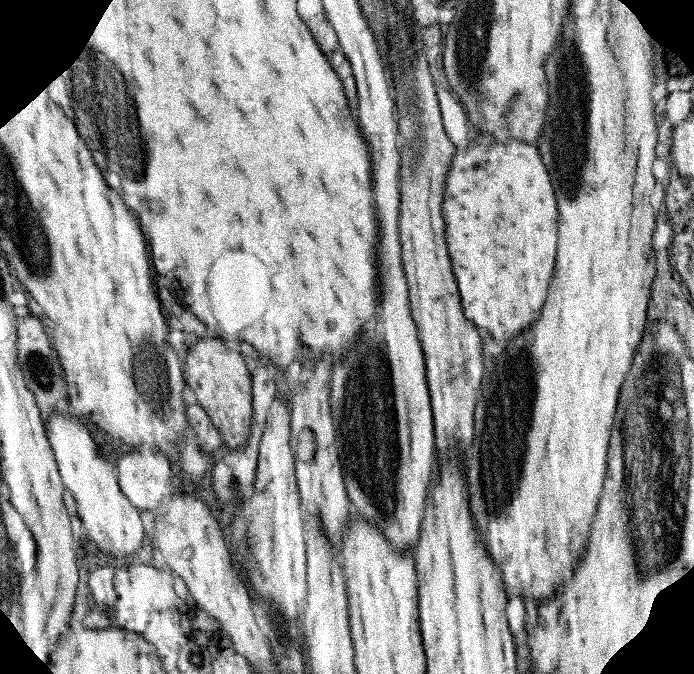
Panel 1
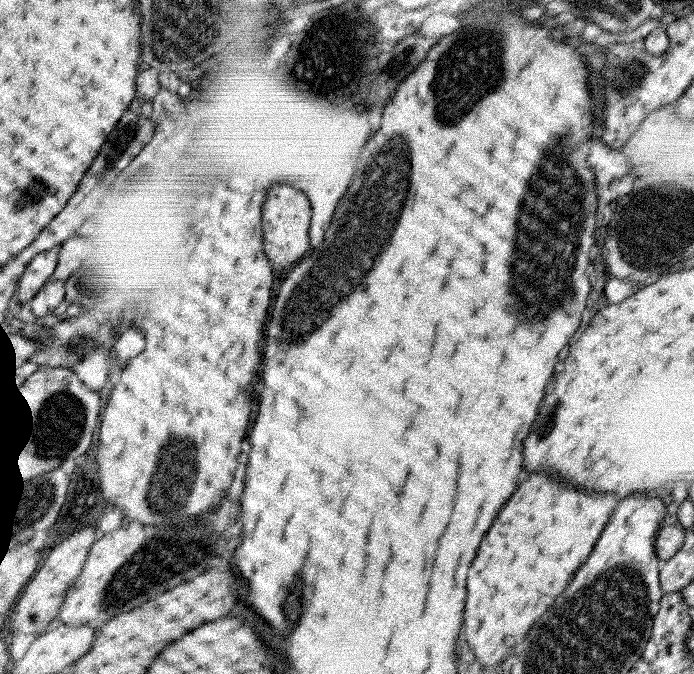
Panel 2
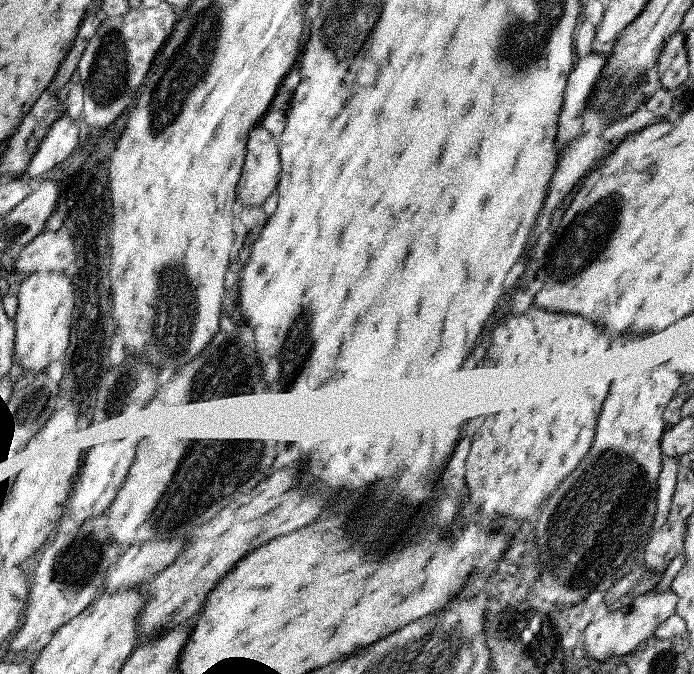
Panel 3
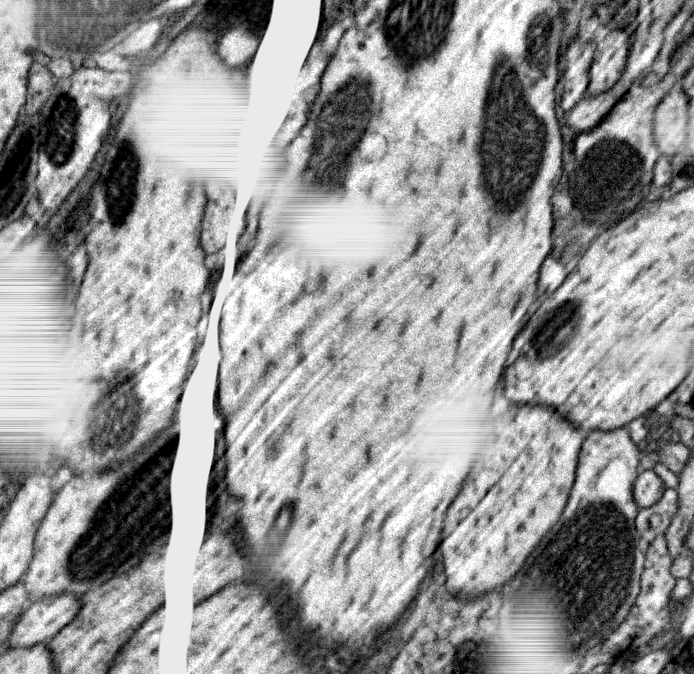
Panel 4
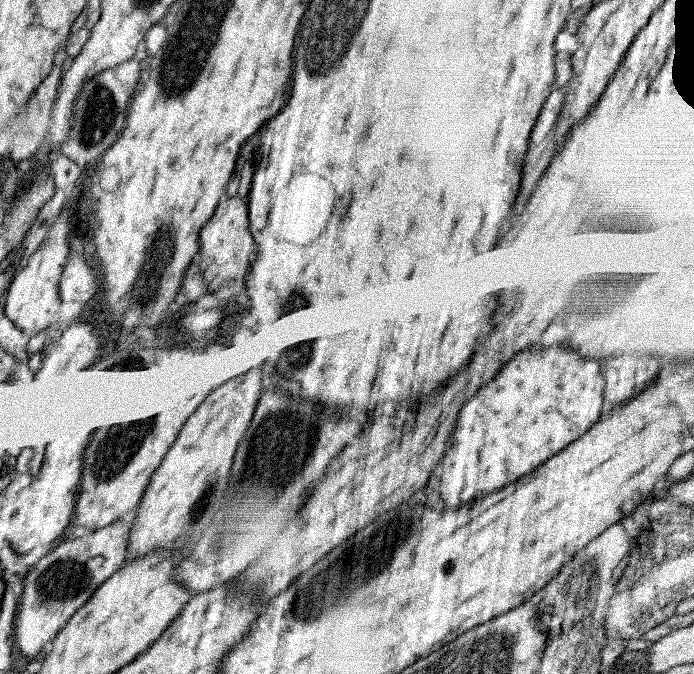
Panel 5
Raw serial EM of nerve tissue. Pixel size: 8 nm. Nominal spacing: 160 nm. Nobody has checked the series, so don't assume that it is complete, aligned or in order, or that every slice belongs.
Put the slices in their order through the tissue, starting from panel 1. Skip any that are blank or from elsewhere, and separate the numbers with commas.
1, 5, 3, 4, 2

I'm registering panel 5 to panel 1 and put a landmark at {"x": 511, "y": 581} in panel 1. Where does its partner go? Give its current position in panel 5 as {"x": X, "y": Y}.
{"x": 282, "y": 664}

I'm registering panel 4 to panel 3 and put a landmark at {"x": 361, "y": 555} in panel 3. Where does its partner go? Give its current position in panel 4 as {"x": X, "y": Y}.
{"x": 332, "y": 593}

